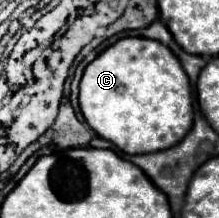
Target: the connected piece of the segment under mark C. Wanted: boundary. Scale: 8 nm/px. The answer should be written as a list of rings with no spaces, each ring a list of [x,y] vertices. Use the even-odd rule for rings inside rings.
[[[123,37],[87,65],[79,105],[87,125],[127,155],[169,149],[193,125],[192,87],[185,69],[169,47],[143,37]]]

